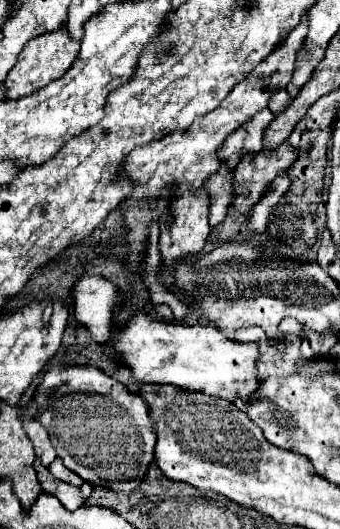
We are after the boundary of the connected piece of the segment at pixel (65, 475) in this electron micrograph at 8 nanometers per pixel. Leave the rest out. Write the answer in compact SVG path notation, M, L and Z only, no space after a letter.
M57 457L51 465L49 465L49 471L57 477L57 479L61 479L61 481L67 481L67 483L73 483L73 485L77 485L77 487L81 487L83 485L83 479L77 475L77 473L73 473L73 471L69 471L65 465L63 465L63 461Z

